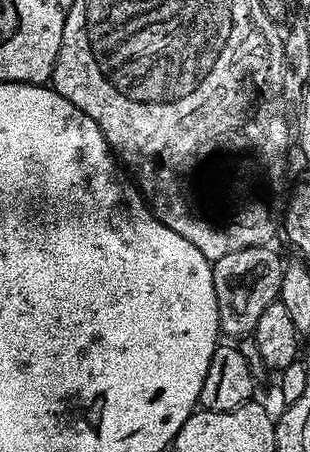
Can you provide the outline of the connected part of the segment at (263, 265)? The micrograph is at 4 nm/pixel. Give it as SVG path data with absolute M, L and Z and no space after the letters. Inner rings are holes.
M269 245L249 246L212 263L212 284L216 292L218 309L218 329L227 339L239 340L246 335L253 335L257 321L265 308L279 301L284 258Z

